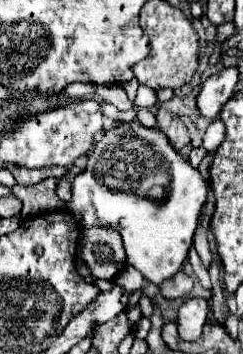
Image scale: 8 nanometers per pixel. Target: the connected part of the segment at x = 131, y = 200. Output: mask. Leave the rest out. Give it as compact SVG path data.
M138 122L120 124L114 130L104 132L96 142L94 150L88 154L86 170L74 178L72 200L68 210L74 214L82 228L90 226L110 226L122 234L128 264L144 274L146 280L160 284L172 278L184 264L192 238L198 226L198 216L206 200L206 182L200 172L192 168L168 142L166 134L160 130L148 130Z

